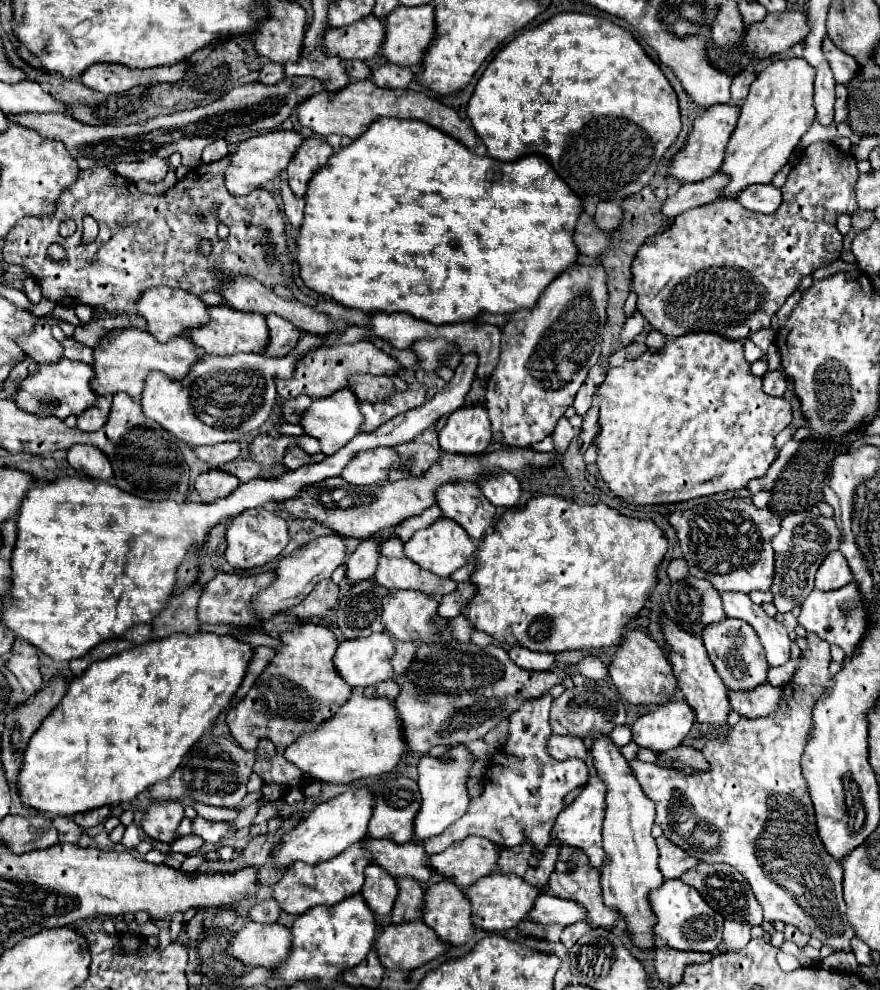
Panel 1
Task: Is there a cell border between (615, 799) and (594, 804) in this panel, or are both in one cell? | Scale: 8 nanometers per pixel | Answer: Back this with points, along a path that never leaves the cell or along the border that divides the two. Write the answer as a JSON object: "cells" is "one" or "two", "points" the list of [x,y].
{"cells":"two","points":[[594,772],[602,779],[606,787],[605,820],[602,836],[603,847],[605,853],[609,856],[609,861],[604,864],[600,873]]}

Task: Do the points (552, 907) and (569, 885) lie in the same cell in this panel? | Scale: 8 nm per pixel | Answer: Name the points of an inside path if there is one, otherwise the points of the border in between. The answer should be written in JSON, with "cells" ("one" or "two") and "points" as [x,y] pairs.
{"cells":"two","points":[[548,890],[558,898],[563,898],[564,900],[571,900],[577,902],[578,904],[581,904],[581,907],[585,908],[585,921]]}

